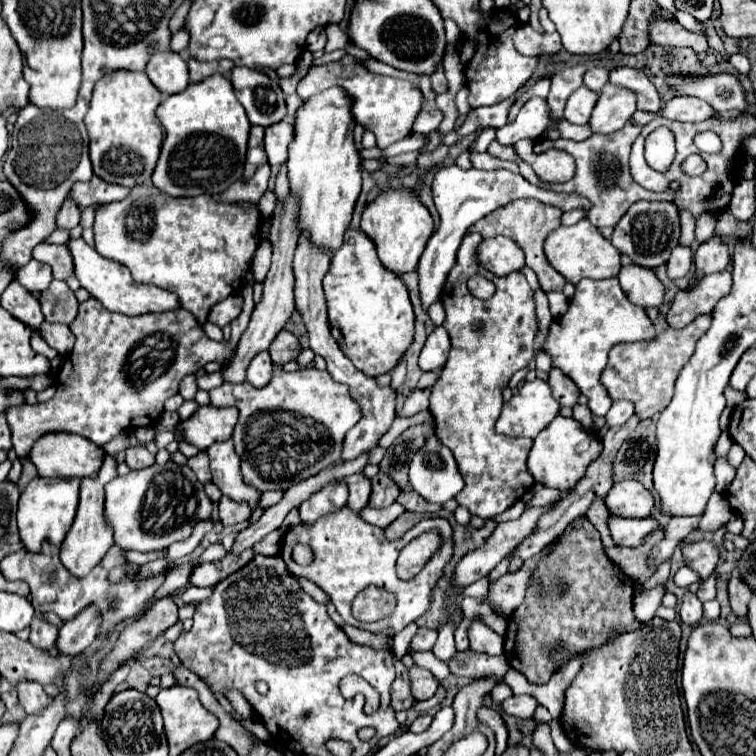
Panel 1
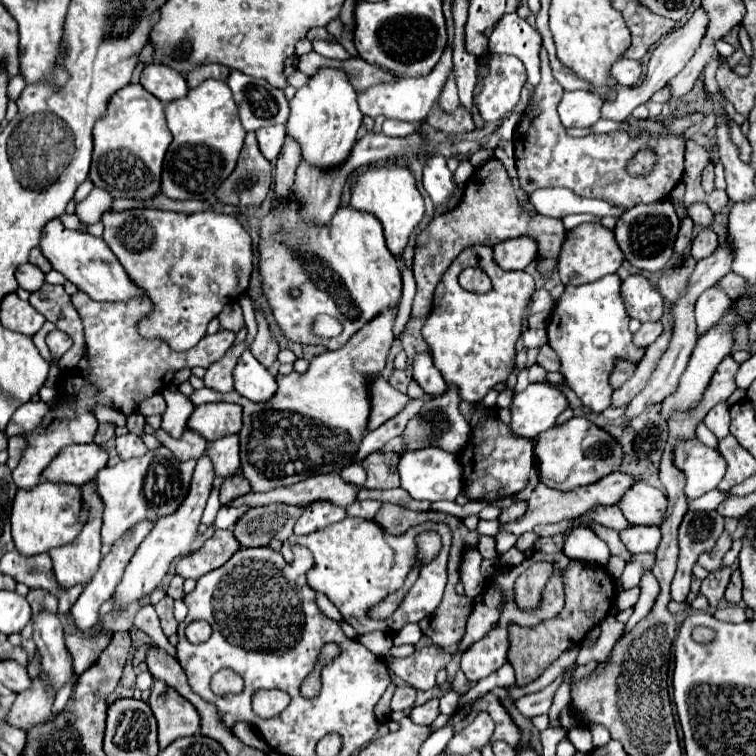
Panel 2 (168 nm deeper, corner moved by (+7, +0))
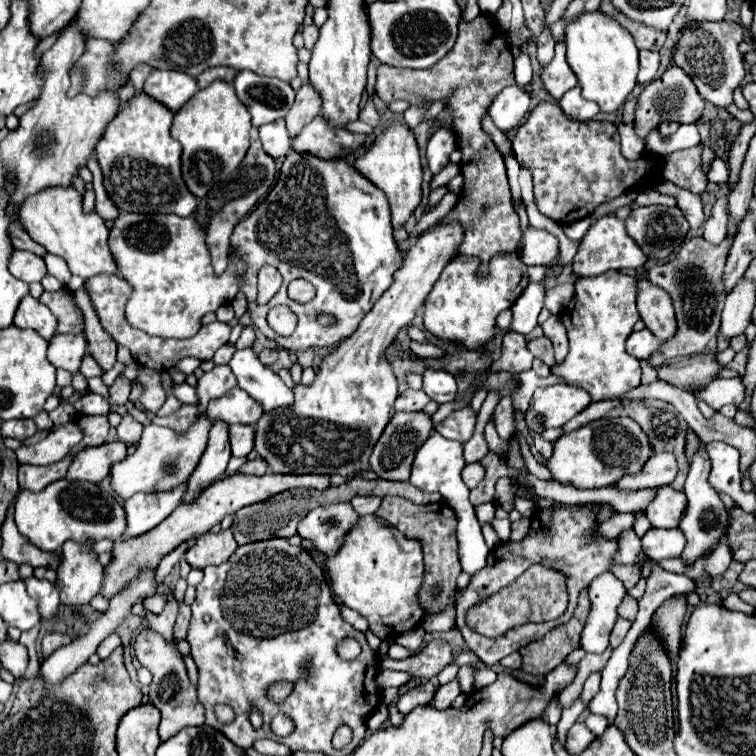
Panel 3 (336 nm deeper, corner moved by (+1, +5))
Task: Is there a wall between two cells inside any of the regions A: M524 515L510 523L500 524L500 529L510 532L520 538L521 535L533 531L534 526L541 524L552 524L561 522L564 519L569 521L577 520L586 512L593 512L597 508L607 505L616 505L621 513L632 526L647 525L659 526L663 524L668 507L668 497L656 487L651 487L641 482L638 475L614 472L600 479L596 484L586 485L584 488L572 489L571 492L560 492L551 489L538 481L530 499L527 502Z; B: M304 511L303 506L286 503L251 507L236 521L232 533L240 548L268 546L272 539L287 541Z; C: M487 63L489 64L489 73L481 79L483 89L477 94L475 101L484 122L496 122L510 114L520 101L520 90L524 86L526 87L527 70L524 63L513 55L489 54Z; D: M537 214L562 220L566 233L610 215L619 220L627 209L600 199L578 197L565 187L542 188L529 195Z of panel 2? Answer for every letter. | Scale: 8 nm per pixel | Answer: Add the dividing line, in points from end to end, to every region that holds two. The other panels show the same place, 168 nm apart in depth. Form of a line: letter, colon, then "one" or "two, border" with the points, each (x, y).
A: two, border (639, 481), (622, 496), (617, 506)
B: one
C: one
D: two, border (600, 218), (590, 213), (571, 213), (561, 219)

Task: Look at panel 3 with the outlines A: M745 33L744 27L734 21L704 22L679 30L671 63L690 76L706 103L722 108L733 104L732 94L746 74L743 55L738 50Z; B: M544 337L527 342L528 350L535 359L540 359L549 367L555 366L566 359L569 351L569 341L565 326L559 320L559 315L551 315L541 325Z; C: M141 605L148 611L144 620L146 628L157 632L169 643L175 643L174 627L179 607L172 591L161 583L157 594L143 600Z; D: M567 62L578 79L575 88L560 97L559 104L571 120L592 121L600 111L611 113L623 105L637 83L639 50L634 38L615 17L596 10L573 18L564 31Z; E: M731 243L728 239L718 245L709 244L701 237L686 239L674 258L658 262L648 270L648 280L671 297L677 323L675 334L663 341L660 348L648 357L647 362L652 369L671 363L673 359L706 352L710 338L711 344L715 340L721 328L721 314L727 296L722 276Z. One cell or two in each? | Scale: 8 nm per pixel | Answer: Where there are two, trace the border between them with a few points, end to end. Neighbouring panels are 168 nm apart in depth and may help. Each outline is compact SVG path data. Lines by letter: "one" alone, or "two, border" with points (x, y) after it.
A: one
B: two, border (544, 336), (551, 342), (556, 363)
C: two, border (157, 594), (163, 593), (166, 596), (167, 602), (161, 612), (148, 613)
D: two, border (578, 84), (581, 93), (587, 99), (594, 101), (600, 110)
E: one

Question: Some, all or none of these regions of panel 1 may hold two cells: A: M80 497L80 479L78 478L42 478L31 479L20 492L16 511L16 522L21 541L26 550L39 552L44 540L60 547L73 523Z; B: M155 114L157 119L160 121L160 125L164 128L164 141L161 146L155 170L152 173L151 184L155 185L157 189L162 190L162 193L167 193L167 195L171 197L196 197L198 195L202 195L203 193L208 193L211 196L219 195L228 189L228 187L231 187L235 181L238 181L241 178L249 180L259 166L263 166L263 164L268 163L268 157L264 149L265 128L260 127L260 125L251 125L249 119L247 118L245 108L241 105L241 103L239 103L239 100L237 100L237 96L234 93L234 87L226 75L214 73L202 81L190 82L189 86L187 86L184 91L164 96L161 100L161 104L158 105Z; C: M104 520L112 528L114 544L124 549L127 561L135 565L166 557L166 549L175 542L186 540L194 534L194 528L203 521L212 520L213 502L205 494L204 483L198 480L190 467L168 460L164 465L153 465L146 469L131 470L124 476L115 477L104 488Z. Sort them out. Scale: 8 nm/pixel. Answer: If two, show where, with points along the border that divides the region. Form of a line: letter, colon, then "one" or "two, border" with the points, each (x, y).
A: one
B: two, border (251, 125), (243, 163), (243, 177)
C: two, border (165, 550), (161, 548), (159, 550), (142, 552), (130, 548), (124, 551)

